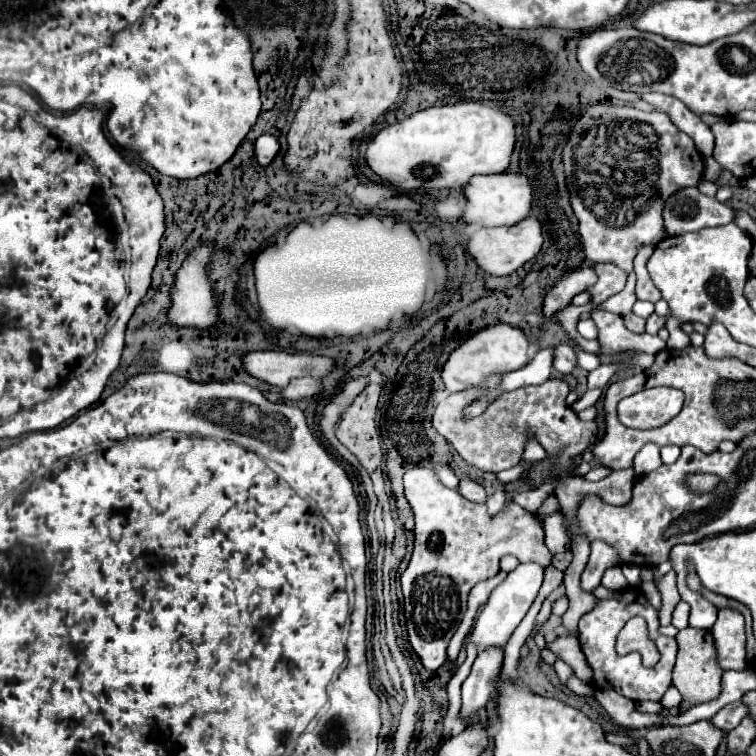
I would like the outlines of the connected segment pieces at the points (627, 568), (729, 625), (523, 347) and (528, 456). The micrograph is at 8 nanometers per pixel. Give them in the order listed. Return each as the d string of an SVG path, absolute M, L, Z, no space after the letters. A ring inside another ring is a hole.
M622 564L621 569L629 585L634 586L640 582L640 566L634 564Z
M724 608L718 612L718 620L712 626L716 660L722 670L744 670L746 668L746 636L744 616L736 610Z
M496 324L488 326L468 340L464 340L448 358L444 370L442 370L442 382L448 392L462 392L472 386L478 386L488 374L494 372L512 372L530 362L528 356L528 338L520 328L514 328L510 324Z
M528 440L526 448L524 448L524 460L526 462L540 462L544 458L548 458L548 452L540 444L536 444L534 440Z

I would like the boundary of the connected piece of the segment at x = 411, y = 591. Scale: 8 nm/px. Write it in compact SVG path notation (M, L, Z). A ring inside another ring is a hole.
M430 468L408 470L404 474L404 492L406 492L406 500L414 510L414 520L416 520L414 554L406 572L400 578L402 592L404 592L406 626L410 634L410 644L420 656L422 664L428 670L438 670L448 660L446 648L466 612L466 600L468 600L470 588L480 580L492 578L498 572L498 562L504 554L512 554L520 562L540 562L542 566L548 566L552 562L552 554L544 544L544 528L540 526L540 522L536 522L534 516L520 518L518 504L512 504L510 510L506 512L502 510L498 516L490 518L484 504L464 500L458 492L446 488Z

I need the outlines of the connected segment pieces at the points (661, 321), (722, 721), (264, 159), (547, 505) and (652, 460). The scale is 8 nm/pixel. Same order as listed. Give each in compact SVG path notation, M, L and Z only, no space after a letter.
M656 313L652 314L646 320L646 332L652 335L658 334L659 330L665 327L665 322L665 317L658 316Z
M734 702L734 704L728 704L724 710L720 710L714 718L712 718L712 724L714 726L720 726L720 730L724 732L730 732L732 728L736 728L742 718L748 716L748 706L744 706L742 702Z
M262 134L258 140L256 140L256 158L260 162L260 166L268 166L274 156L280 152L280 142L274 134Z
M550 496L550 498L542 504L542 508L540 508L540 512L536 514L536 518L538 518L540 522L544 522L544 520L546 520L546 516L548 516L548 514L552 514L556 508L558 508L558 500L556 500L556 496Z
M648 444L648 446L644 446L636 454L636 458L634 458L634 472L638 476L644 476L644 474L650 474L660 464L662 464L662 460L660 460L660 448L656 444Z

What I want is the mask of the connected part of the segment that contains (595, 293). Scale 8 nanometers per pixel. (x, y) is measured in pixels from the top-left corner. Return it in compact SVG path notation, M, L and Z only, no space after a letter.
M596 264L594 266L596 274L598 274L598 282L592 290L588 290L592 294L592 302L594 304L600 304L604 302L606 298L610 298L610 294L616 294L620 292L624 286L626 286L626 276L624 270L620 270L618 266L612 266L612 264Z

